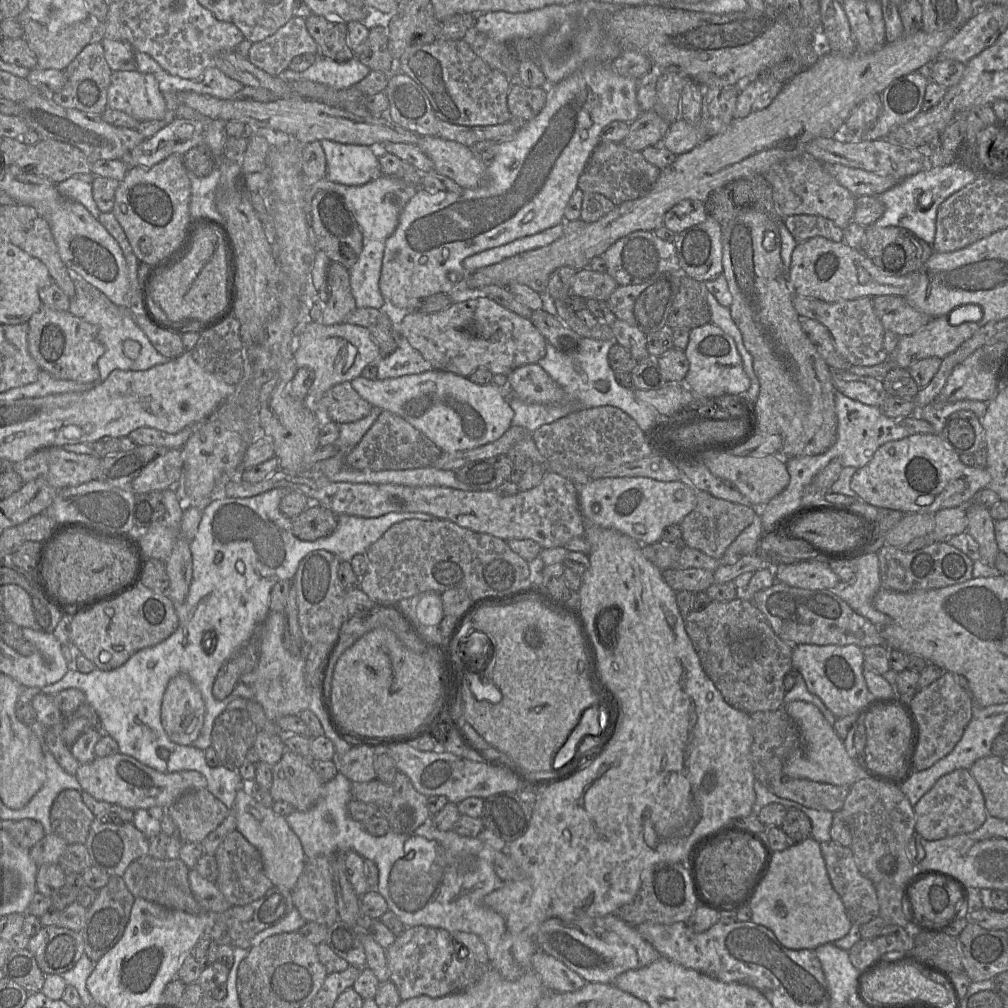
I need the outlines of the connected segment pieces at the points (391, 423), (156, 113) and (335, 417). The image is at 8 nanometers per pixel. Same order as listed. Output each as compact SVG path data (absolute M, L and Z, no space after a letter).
M382 410L358 444L347 452L345 462L348 467L356 470L418 469L432 467L441 452L439 447L405 419Z
M114 71L107 94L107 108L144 122L164 120L167 103L153 74Z
M350 382L334 385L325 392L318 403L318 419L332 420L338 424L363 419L373 407L352 387Z

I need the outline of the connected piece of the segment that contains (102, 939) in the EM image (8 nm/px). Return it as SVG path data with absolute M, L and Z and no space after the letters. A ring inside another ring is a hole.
M110 876L108 883L97 891L94 902L87 908L86 922L80 931L84 954L94 963L111 950L123 936L134 901L135 897L120 876Z

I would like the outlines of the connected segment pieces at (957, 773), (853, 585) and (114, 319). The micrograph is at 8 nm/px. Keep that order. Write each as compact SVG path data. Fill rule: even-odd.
M958 769L939 778L913 806L913 811L915 833L927 841L974 832L988 817L983 794L967 769Z
M866 552L856 556L851 561L855 563L855 574L848 582L840 581L831 591L841 598L854 612L867 618L873 624L884 627L891 623L891 618L881 613L873 606L873 597L881 588L879 575L879 559L876 552Z
M68 269L68 274L73 280L76 289L75 296L70 298L70 313L96 326L97 339L105 346L105 353L99 358L97 363L101 380L106 379L115 369L144 371L171 360L155 349L144 331L137 325L129 313L113 313L109 311L88 294L88 283L79 274L72 269ZM129 339L135 340L141 345L140 355L135 360L126 356L123 350L124 342Z

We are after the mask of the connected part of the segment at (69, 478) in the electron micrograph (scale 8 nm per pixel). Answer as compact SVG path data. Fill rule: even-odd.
M61 446L42 448L11 467L24 483L44 478L52 487L62 490L97 480L101 458L79 454Z

